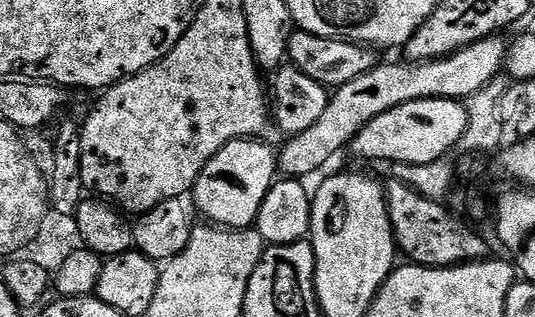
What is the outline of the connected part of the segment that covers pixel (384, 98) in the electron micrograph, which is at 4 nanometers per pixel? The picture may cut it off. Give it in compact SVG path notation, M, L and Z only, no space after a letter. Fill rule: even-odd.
M498 36L485 38L446 58L437 58L435 62L407 64L402 61L403 63L398 62L395 66L376 64L368 72L364 72L364 76L356 76L356 80L337 87L330 94L330 103L328 108L324 108L324 116L320 116L320 120L316 120L316 124L312 124L312 128L307 131L287 137L282 150L280 146L277 160L281 173L294 180L306 180L309 174L328 165L345 146L347 149L353 143L354 137L369 122L376 120L376 116L400 104L408 104L421 98L470 98L477 90L499 77L508 49L507 43L502 43L500 39Z

